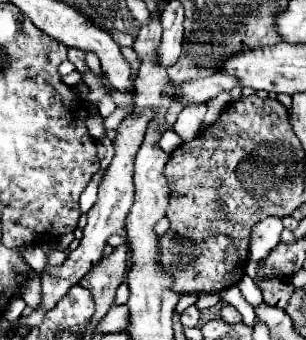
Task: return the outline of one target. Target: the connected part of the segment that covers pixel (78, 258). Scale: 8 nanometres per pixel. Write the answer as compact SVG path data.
M132 113L130 117L126 117L120 127L118 127L118 137L114 141L114 149L116 155L100 183L98 189L98 201L94 203L94 207L88 211L88 223L84 227L84 237L80 241L80 245L76 247L76 251L72 251L66 259L64 265L60 267L52 267L48 265L48 269L42 271L42 305L40 309L48 311L52 309L66 293L72 285L76 285L102 257L104 257L104 247L110 235L114 233L124 233L124 219L128 215L128 211L132 209L134 203L134 185L132 185L132 155L136 155L136 147L140 147L140 135L144 135L144 127L148 125L148 119L152 119L152 115L136 115Z

